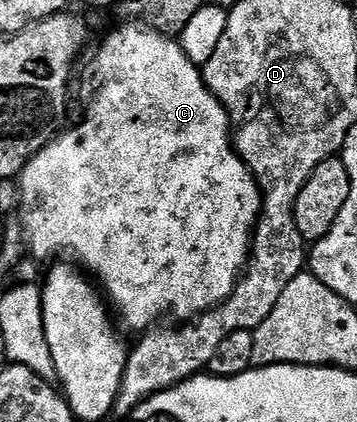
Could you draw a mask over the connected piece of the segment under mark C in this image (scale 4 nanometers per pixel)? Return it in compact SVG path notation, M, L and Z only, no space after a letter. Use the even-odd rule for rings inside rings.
M127 22L124 28L109 33L107 41L99 48L99 80L103 85L96 90L83 121L76 128L71 128L68 132L60 131L48 140L47 145L28 160L17 177L19 204L23 207L21 227L26 251L30 255L32 252L39 260L54 261L58 252L63 255L60 257L74 258L78 267L86 270L97 281L117 316L119 311L118 319L121 324L123 319L124 324L122 327L132 328L135 334L142 334L158 325L159 316L171 315L175 319L172 321L190 322L210 308L225 303L239 284L239 277L243 275L251 254L251 242L255 224L259 221L259 211L263 209L263 192L255 181L255 175L235 153L233 129L227 111L223 109L221 101L207 89L200 65L187 57L178 39L144 30L138 23Z

